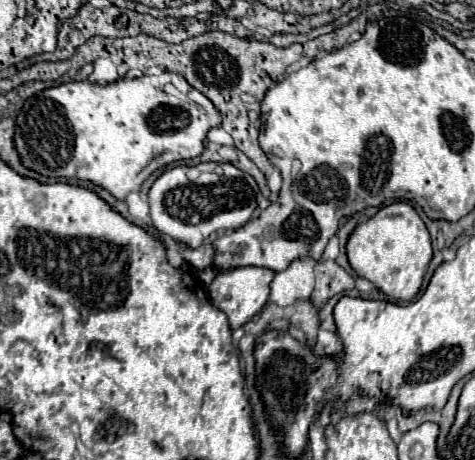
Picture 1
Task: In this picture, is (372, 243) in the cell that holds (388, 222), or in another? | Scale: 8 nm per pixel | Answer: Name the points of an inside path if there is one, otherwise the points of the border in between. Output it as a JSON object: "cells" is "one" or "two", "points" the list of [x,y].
{"cells":"one","points":[[383,235]]}

